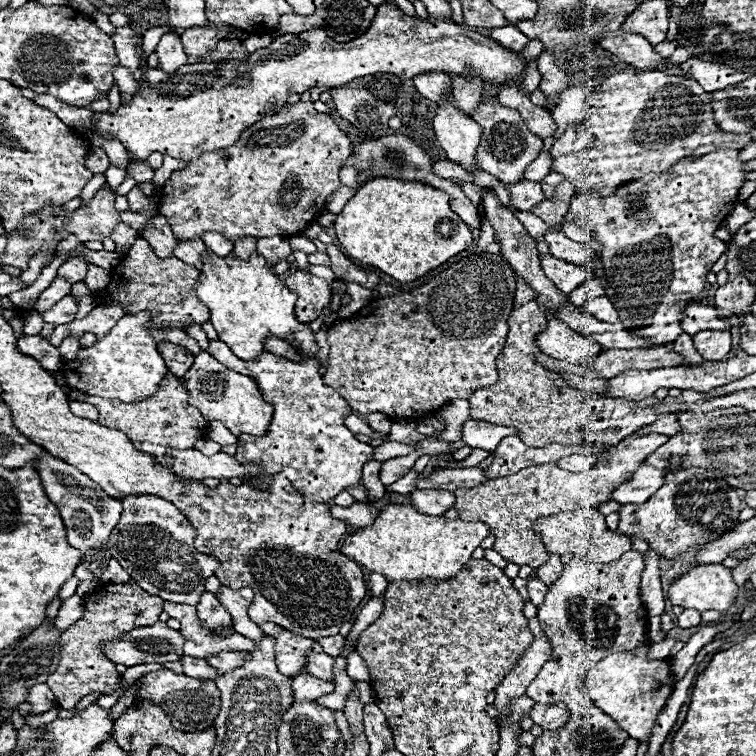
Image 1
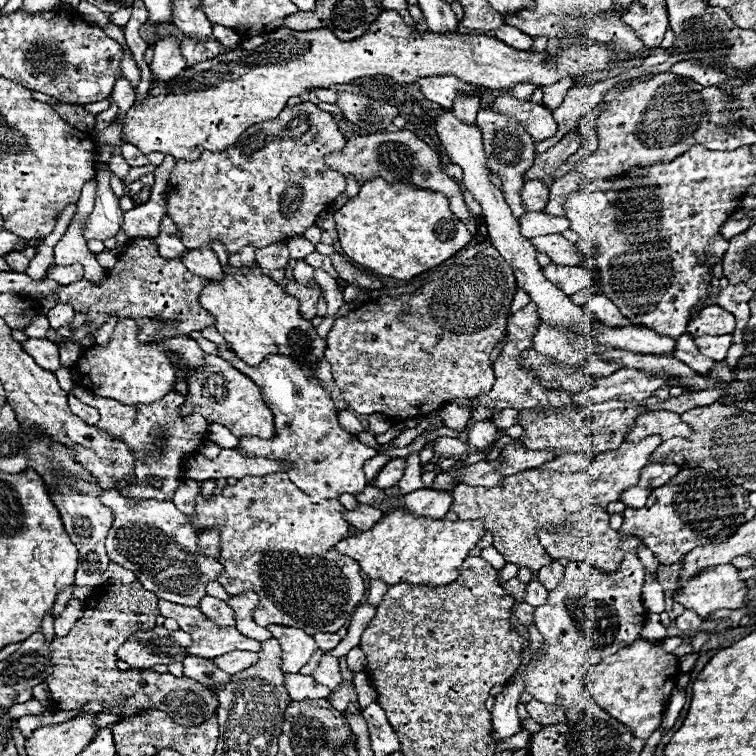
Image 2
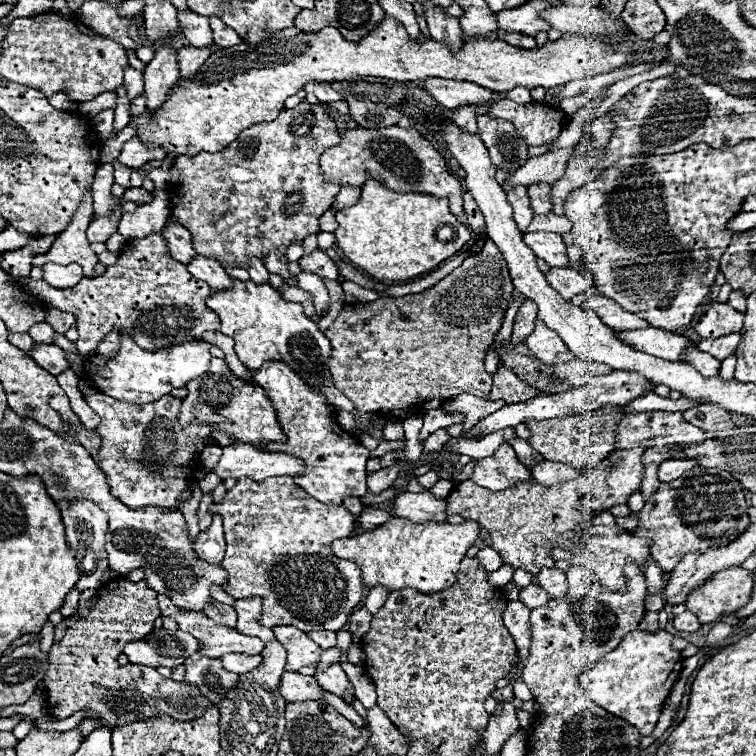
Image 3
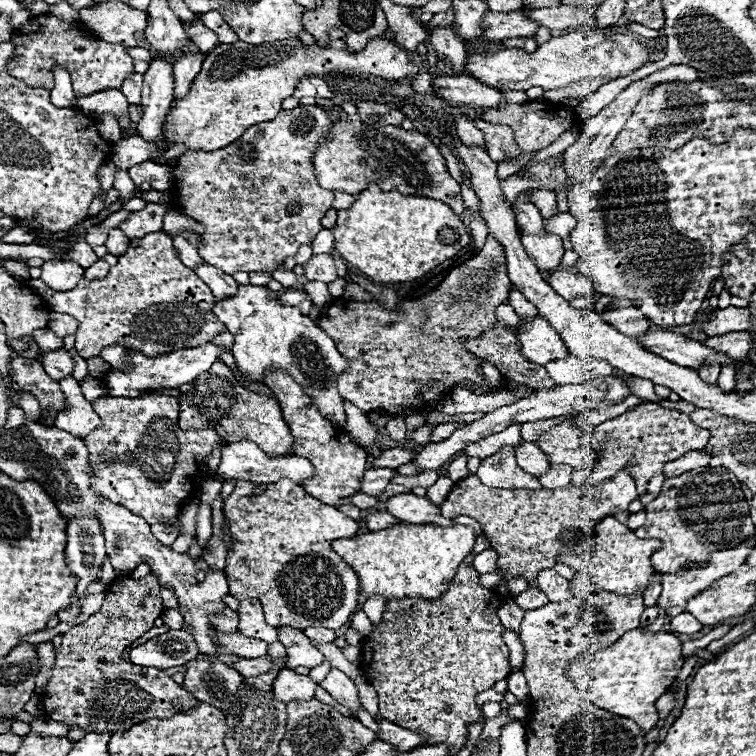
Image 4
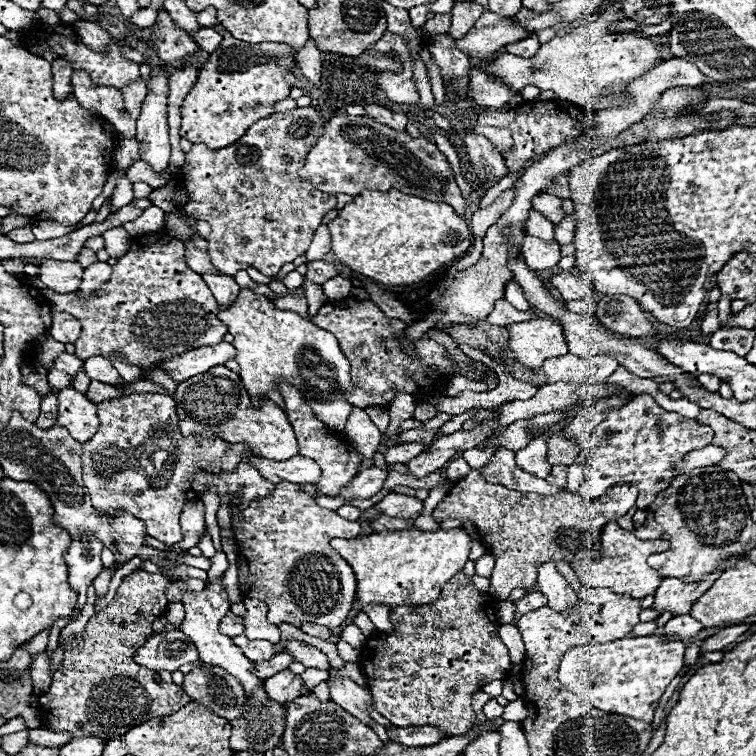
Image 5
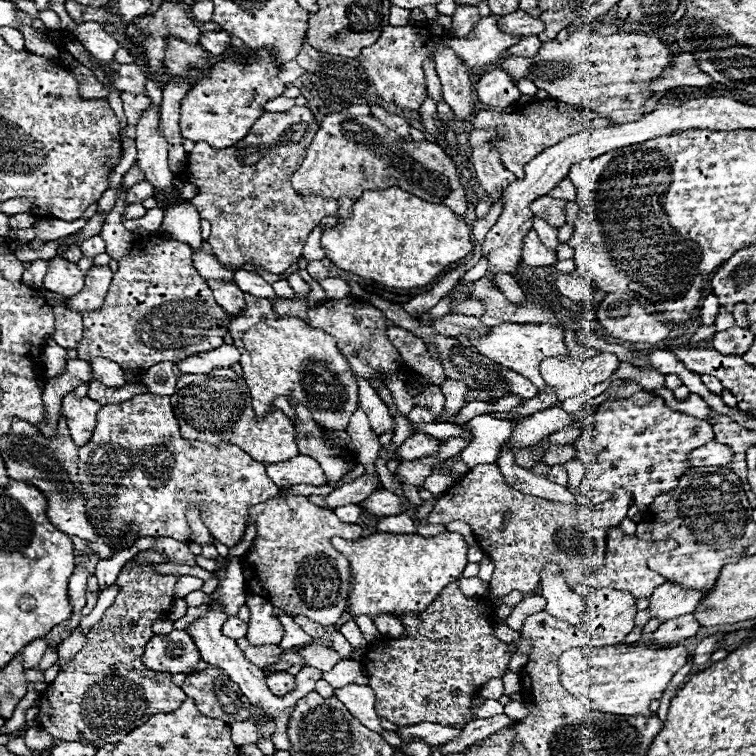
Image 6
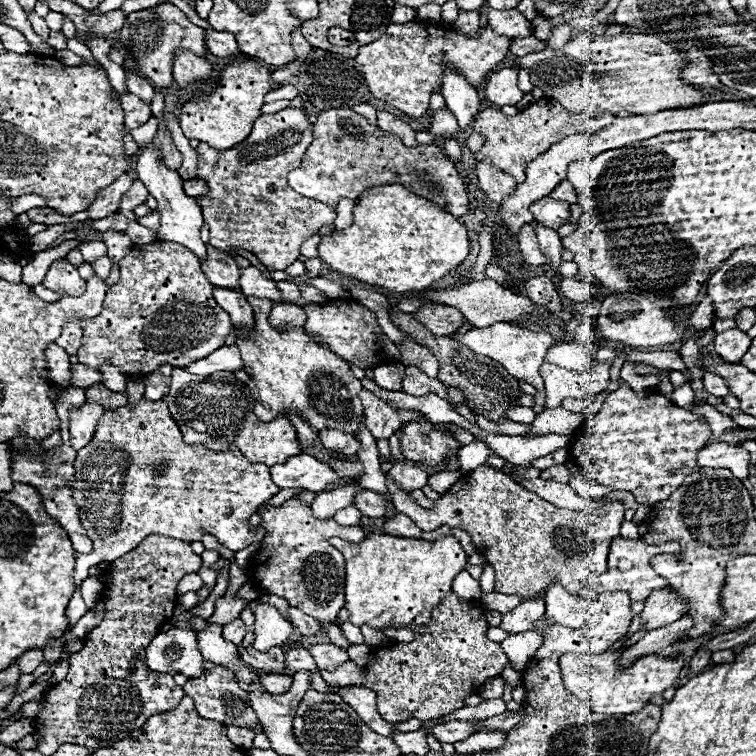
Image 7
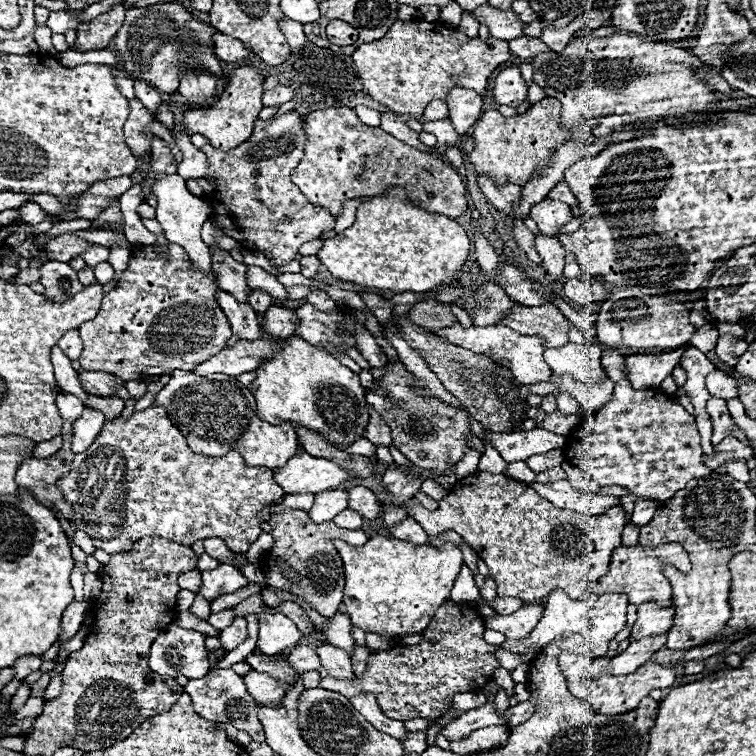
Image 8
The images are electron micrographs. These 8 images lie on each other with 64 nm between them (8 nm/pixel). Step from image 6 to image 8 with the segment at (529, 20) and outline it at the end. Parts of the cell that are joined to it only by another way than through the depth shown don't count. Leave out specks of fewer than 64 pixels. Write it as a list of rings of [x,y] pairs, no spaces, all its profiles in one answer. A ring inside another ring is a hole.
[[[480,6],[480,10],[472,12],[476,16],[476,20],[480,24],[486,24],[490,34],[494,38],[500,40],[514,40],[524,36],[524,24],[520,22],[520,18],[516,18],[516,14],[512,14],[512,10],[496,10],[492,6]]]

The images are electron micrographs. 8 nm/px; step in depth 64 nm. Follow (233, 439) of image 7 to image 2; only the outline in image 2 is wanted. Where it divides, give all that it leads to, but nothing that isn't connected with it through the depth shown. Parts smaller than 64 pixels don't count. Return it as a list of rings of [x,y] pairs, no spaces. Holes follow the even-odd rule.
[[[204,354],[202,368],[188,374],[186,384],[188,394],[186,404],[182,406],[182,414],[198,412],[208,422],[224,424],[234,436],[260,436],[260,438],[274,436],[274,418],[268,404],[260,396],[260,388],[248,376],[232,368],[226,360],[212,354]]]

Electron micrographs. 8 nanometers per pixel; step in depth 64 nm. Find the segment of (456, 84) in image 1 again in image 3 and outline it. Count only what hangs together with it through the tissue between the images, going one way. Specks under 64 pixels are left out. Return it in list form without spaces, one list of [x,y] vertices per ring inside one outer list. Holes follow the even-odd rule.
[[[458,106],[454,110],[454,122],[472,134],[478,134],[478,126],[476,126],[476,106]]]

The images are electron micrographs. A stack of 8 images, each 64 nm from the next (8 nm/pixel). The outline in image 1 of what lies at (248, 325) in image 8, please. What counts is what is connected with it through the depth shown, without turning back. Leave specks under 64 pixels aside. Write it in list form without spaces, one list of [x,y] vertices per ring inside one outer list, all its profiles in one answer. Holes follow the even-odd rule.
[[[192,238],[192,240],[178,240],[174,256],[180,258],[182,262],[196,266],[198,270],[202,268],[202,252],[204,252],[204,242],[200,238]]]

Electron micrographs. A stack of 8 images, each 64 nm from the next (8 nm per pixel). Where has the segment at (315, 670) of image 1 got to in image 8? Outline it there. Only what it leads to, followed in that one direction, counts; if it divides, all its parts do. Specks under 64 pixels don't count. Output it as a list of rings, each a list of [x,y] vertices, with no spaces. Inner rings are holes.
[[[358,694],[358,696],[352,696],[350,702],[376,730],[380,730],[384,734],[392,734],[394,738],[400,738],[400,740],[406,736],[406,730],[404,730],[402,722],[390,720],[390,718],[386,718],[382,714],[382,710],[376,704],[376,696],[372,696],[372,694]]]

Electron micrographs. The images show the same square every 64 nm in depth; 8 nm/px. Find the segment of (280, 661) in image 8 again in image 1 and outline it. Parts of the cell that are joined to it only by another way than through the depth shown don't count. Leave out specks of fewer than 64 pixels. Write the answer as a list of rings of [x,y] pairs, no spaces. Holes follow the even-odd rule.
[[[164,602],[164,612],[168,612],[170,618],[176,618],[180,622],[180,634],[184,634],[186,644],[182,646],[184,654],[196,656],[196,658],[208,658],[216,652],[232,652],[232,650],[254,650],[254,642],[240,636],[230,634],[228,638],[212,636],[208,628],[200,626],[200,620],[196,618],[196,608],[188,604],[172,604]]]

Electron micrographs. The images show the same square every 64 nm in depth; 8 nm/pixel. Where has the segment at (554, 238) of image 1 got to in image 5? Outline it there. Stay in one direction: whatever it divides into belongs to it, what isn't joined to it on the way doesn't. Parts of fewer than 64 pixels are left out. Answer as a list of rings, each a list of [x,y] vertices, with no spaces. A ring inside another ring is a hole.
[[[526,236],[522,240],[522,254],[528,266],[532,270],[546,270],[558,266],[560,260],[560,244],[554,242],[544,242],[536,236]]]

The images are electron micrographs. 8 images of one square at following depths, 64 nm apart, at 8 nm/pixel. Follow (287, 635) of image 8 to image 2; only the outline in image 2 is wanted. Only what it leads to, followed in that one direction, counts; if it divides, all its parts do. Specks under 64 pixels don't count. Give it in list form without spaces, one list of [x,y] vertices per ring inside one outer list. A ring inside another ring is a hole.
[[[250,590],[250,592],[242,592],[242,594],[238,594],[238,596],[230,596],[226,602],[228,602],[228,606],[232,606],[232,610],[234,610],[234,614],[236,614],[236,628],[238,628],[244,636],[248,636],[248,638],[252,638],[252,640],[258,640],[258,642],[264,642],[264,640],[272,638],[272,634],[270,634],[266,628],[258,626],[258,624],[252,620],[252,610],[254,610],[256,604],[258,604],[256,592]]]

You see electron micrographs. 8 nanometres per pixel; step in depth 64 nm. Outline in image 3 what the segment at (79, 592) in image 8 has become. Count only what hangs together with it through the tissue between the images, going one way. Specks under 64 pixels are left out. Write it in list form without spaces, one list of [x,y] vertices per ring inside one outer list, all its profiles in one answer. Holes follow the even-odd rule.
[[[104,394],[84,396],[88,406],[100,414],[102,422],[96,432],[102,438],[98,462],[102,472],[106,474],[112,496],[120,498],[130,508],[144,508],[148,504],[158,504],[166,508],[176,508],[176,498],[188,484],[194,482],[194,458],[198,460],[198,452],[202,452],[210,442],[210,426],[208,424],[188,424],[180,426],[178,410],[182,398],[164,396],[150,404],[126,404],[114,400]]]

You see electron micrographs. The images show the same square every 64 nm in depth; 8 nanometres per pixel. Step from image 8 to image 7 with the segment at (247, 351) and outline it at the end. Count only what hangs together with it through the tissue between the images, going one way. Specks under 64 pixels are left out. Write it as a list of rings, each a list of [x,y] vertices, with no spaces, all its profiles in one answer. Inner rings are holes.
[[[222,346],[220,350],[208,354],[208,358],[200,358],[196,362],[190,362],[184,370],[188,370],[190,374],[198,374],[198,376],[208,376],[214,372],[234,372],[238,368],[244,368],[244,362],[240,358],[238,346]]]

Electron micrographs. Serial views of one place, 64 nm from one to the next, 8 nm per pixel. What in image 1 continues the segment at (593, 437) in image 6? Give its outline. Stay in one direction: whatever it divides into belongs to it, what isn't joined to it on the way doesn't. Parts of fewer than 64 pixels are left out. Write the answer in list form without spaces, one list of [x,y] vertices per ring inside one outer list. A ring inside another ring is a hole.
[[[670,414],[670,416],[662,416],[656,422],[644,426],[642,430],[644,432],[660,432],[660,434],[672,436],[672,434],[676,434],[680,430],[680,426],[678,426],[678,420],[676,420],[676,414]]]

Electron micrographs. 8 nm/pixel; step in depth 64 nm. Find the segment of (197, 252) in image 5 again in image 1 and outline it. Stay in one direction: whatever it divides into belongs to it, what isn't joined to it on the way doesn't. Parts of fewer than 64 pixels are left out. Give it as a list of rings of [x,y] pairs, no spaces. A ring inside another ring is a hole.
[[[156,216],[152,222],[148,222],[148,226],[144,226],[144,230],[140,232],[140,236],[154,248],[154,252],[160,258],[168,258],[172,256],[172,250],[176,246],[176,236],[170,230],[170,224],[166,222],[164,216]]]

